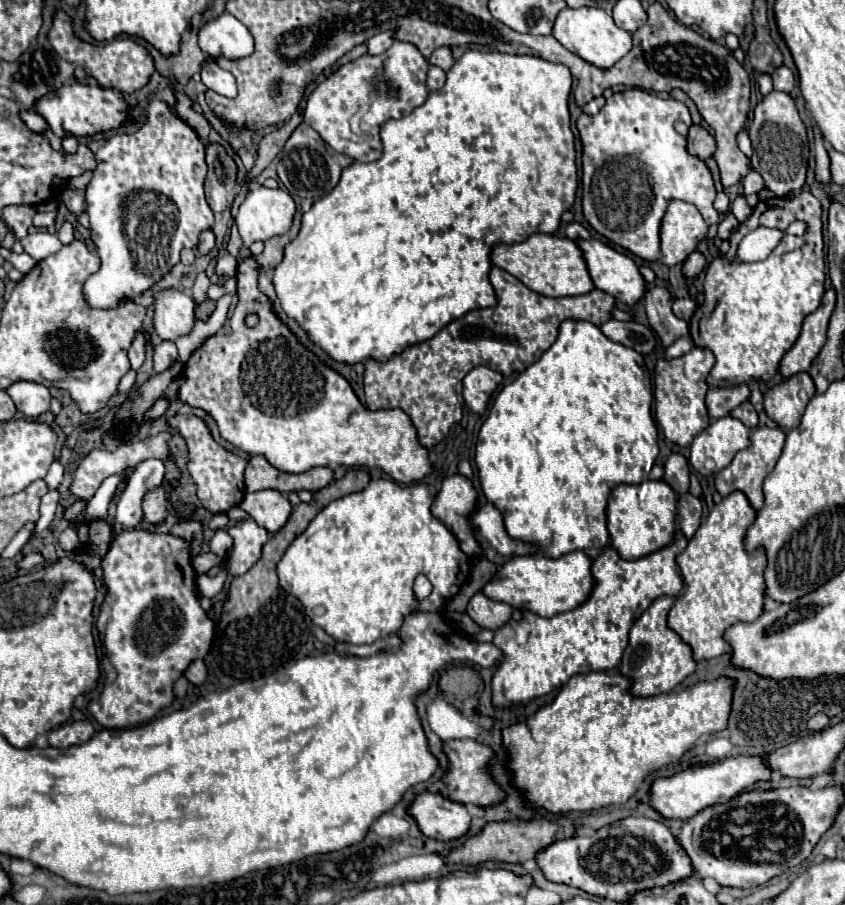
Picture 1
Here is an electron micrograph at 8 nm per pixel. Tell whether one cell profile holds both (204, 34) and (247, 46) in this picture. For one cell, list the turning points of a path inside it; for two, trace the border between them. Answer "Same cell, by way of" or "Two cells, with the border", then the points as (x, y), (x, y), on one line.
Same cell, by way of (225, 39), (241, 46)

